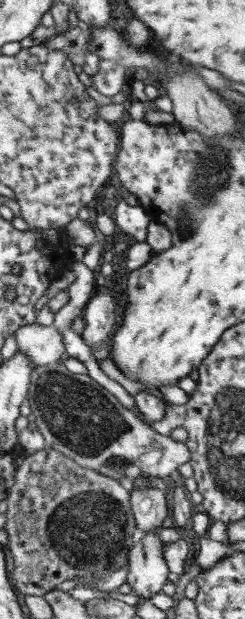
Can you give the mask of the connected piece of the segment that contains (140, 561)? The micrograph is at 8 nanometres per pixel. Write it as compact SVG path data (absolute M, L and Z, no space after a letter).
M147 531L145 535L139 535L137 543L131 549L128 584L132 588L132 593L139 597L147 599L153 598L153 595L164 590L164 586L169 583L168 560L165 559L165 543L158 534L158 531Z

